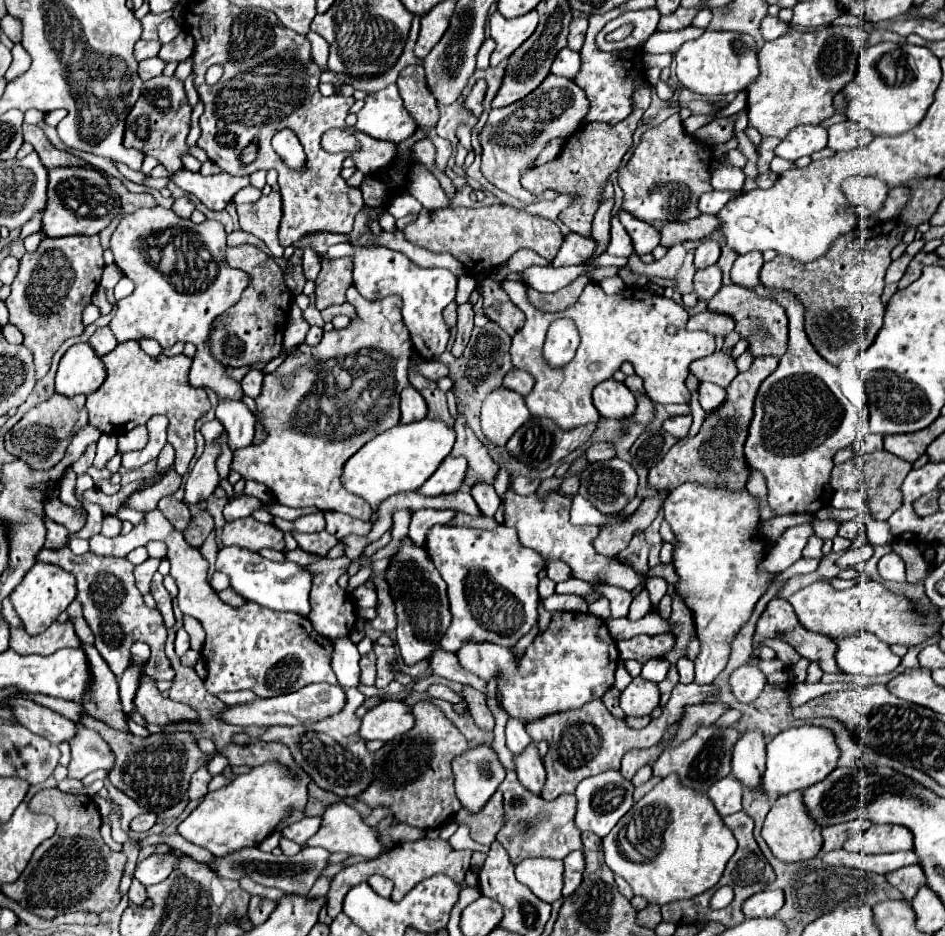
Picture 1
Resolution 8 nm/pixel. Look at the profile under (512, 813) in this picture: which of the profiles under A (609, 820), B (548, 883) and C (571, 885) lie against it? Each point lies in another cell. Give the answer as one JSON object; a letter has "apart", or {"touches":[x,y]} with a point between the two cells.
{"A":{"touches":[575,813]},"B":{"touches":[540,857]},"C":{"touches":[572,851]}}

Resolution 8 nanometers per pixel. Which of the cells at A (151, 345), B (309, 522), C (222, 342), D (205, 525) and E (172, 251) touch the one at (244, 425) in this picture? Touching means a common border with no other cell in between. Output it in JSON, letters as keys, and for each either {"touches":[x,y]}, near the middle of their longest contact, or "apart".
{"A":"apart","B":"apart","C":"apart","D":"apart","E":{"touches":[229,399]}}

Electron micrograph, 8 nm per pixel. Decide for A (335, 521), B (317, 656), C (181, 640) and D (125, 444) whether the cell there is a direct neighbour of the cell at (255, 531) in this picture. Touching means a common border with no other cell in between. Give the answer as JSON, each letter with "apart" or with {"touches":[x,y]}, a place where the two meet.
{"A":"apart","B":"apart","C":"apart","D":"apart"}

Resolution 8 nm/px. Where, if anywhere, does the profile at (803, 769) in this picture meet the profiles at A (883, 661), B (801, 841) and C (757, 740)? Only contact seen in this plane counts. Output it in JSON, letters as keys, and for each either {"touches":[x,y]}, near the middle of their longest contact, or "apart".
{"A":"apart","B":{"touches":[788,792]},"C":{"touches":[765,768]}}

